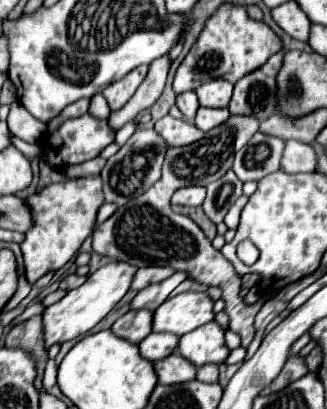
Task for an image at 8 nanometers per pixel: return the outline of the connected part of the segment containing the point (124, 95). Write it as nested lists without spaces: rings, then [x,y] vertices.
[[[139,66],[135,70],[131,70],[131,74],[127,74],[125,78],[113,82],[111,86],[107,86],[103,90],[103,96],[109,102],[111,110],[119,110],[127,104],[127,100],[135,94],[137,86],[143,82],[143,78],[147,76],[147,66]]]

